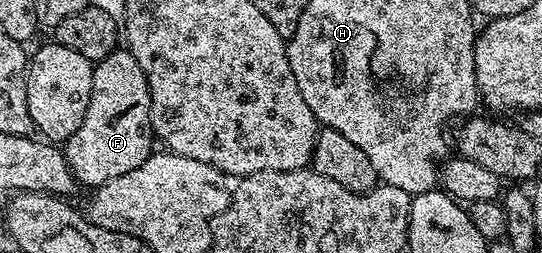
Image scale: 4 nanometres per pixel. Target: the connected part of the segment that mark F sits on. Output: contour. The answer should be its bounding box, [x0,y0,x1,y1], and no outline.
[63,47,154,187]

